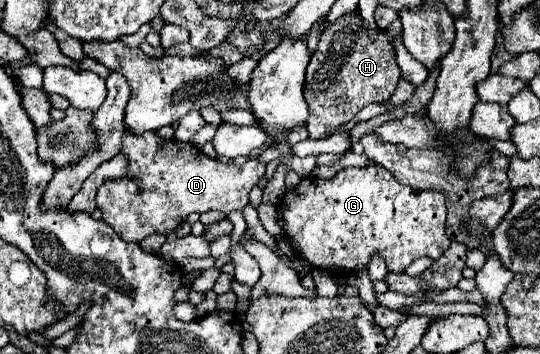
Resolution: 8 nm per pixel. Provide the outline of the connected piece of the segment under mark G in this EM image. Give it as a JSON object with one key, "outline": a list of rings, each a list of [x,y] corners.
{"outline":[[[379,164],[345,168],[331,180],[309,176],[297,188],[287,190],[279,208],[287,222],[287,240],[291,242],[295,254],[307,260],[313,268],[327,270],[329,274],[337,274],[341,278],[349,276],[357,268],[367,266],[369,256],[375,252],[385,258],[387,270],[403,272],[419,256],[429,256],[437,260],[451,244],[445,234],[445,196],[435,190],[413,190],[401,184],[389,170]]]}

